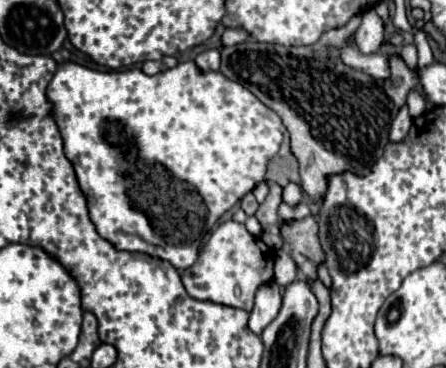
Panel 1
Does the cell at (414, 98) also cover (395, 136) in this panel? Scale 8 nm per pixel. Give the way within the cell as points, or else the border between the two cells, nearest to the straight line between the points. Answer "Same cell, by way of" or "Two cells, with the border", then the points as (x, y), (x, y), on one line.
Two cells, with the border (406, 106), (408, 107), (409, 115), (413, 119)

